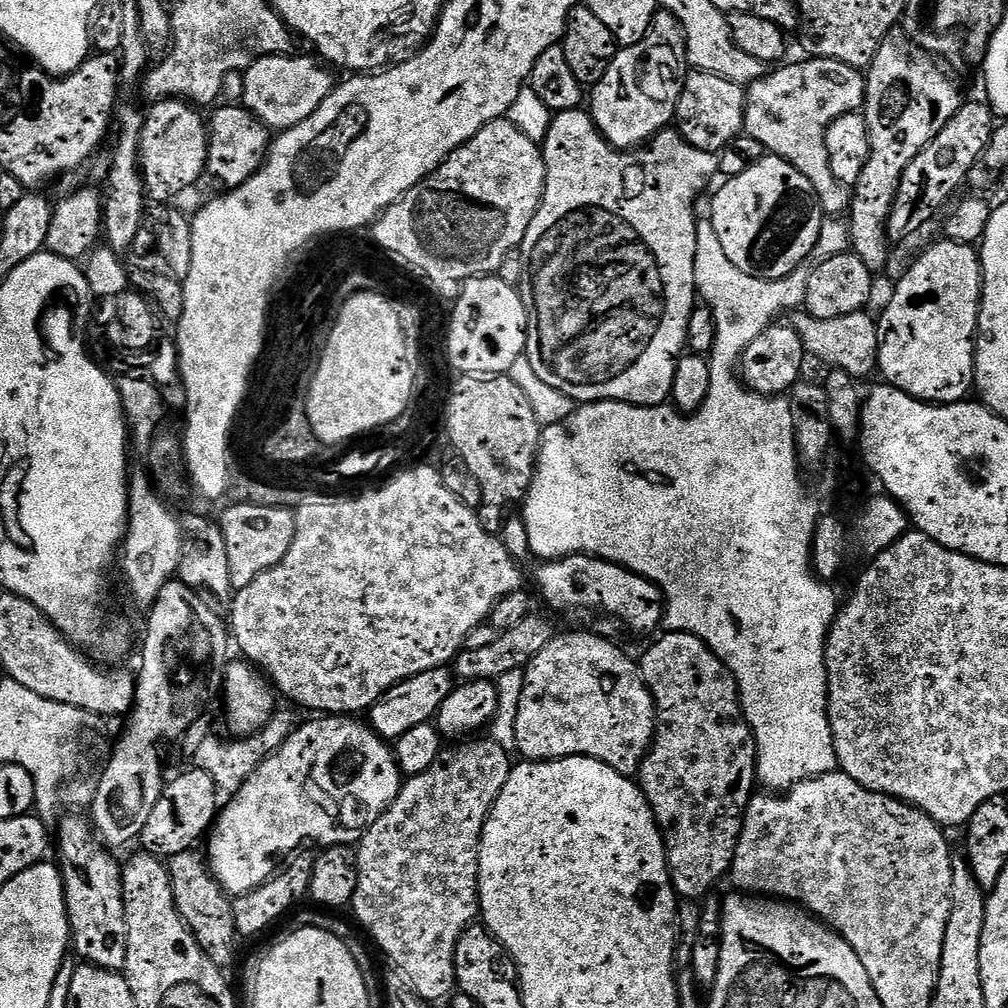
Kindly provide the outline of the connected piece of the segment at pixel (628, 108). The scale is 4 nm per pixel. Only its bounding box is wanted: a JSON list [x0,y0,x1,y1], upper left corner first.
[590,10,689,150]

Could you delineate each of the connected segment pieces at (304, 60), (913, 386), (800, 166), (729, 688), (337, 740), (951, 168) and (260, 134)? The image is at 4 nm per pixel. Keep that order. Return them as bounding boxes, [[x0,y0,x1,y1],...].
[[242,55,334,130],[878,238,982,404],[744,59,866,213],[638,632,758,901],[206,714,402,896],[889,103,997,242],[207,106,270,190]]

